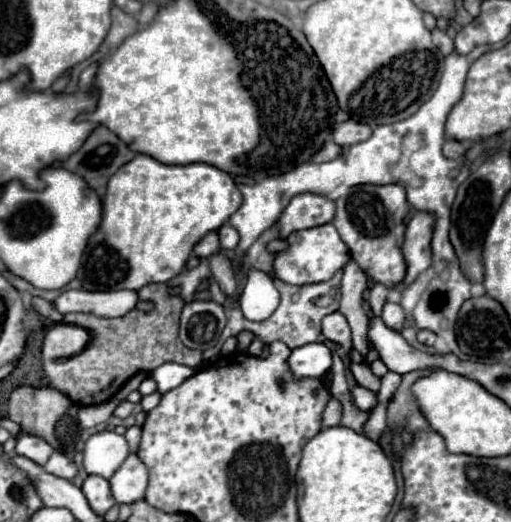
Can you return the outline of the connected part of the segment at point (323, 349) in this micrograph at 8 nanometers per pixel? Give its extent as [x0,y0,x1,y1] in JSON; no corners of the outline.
[289,343,331,377]

